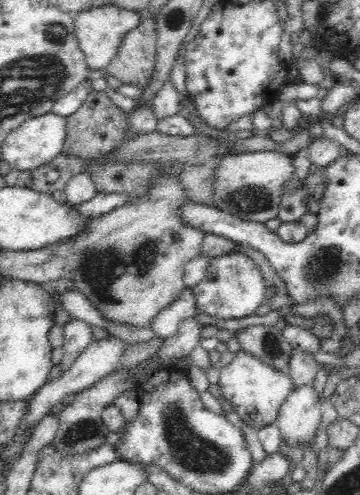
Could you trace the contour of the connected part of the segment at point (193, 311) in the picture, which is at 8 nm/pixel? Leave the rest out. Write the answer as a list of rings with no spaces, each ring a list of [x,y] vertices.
[[[186,287],[176,301],[159,311],[155,318],[151,318],[152,323],[148,329],[153,331],[157,337],[165,339],[173,336],[184,320],[195,318],[198,312],[193,289]]]

